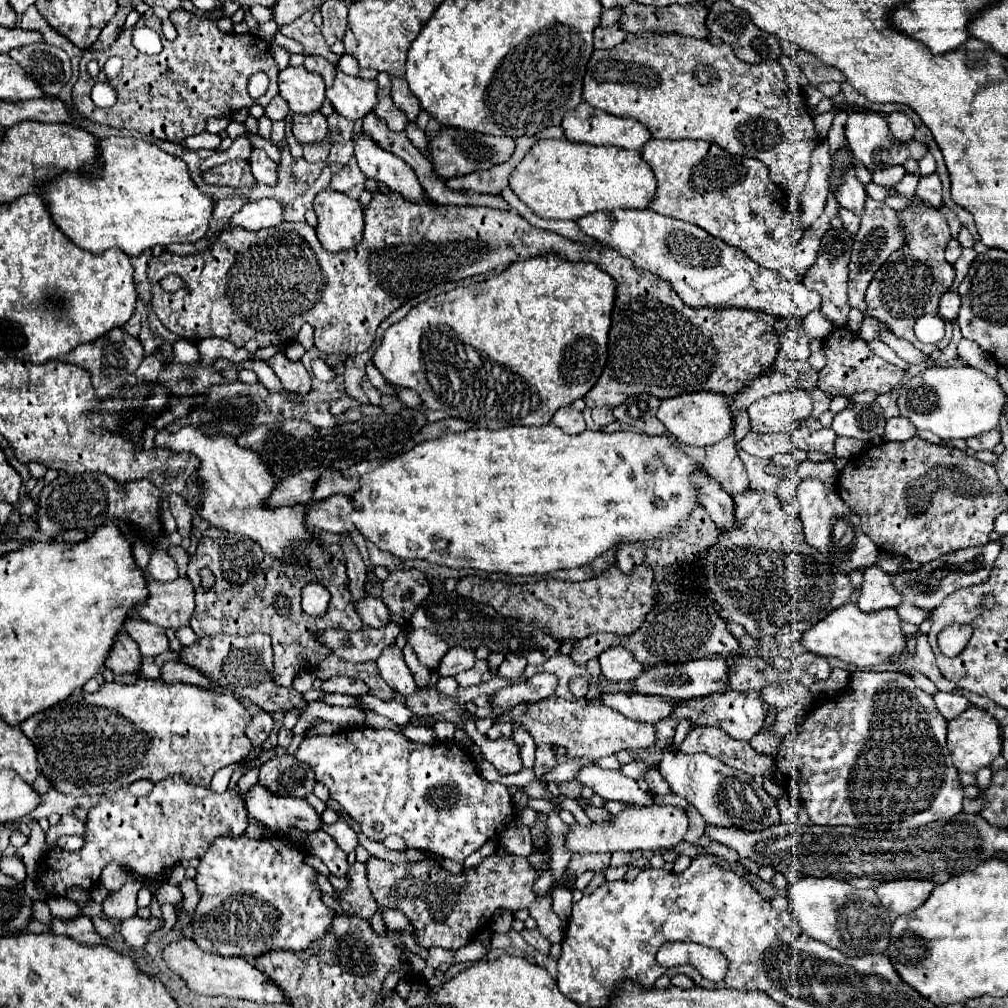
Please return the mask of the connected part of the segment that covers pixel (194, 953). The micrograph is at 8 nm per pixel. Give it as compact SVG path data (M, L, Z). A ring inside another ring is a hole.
M181 939L165 947L163 959L167 961L169 969L175 971L179 977L183 977L191 991L201 995L225 995L225 997L237 997L247 999L255 1003L285 1003L289 1001L285 991L269 981L269 977L259 971L253 963L249 963L243 957L221 957L217 953L205 953L197 947L193 939Z

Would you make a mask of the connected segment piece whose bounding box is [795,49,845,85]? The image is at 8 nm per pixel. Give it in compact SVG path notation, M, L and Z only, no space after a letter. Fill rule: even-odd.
M799 49L799 51L795 53L795 63L797 63L799 69L807 75L807 79L809 79L811 85L829 83L829 81L837 81L837 83L845 81L845 77L843 77L841 71L837 71L835 67L825 65L817 55L807 53L807 51L803 51L803 49Z

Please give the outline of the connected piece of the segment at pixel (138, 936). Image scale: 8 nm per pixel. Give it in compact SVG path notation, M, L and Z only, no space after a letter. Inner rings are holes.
M131 917L131 919L125 919L121 921L121 933L125 937L125 941L131 945L131 947L143 947L149 939L151 933L155 933L157 929L163 927L163 919L157 919L157 917L149 917L149 919L141 919L141 917Z

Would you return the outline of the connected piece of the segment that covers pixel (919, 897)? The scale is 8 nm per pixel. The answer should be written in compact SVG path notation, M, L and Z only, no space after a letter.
M895 879L895 881L881 883L875 891L887 911L895 915L903 915L917 909L921 903L925 903L933 887L935 887L933 881Z

